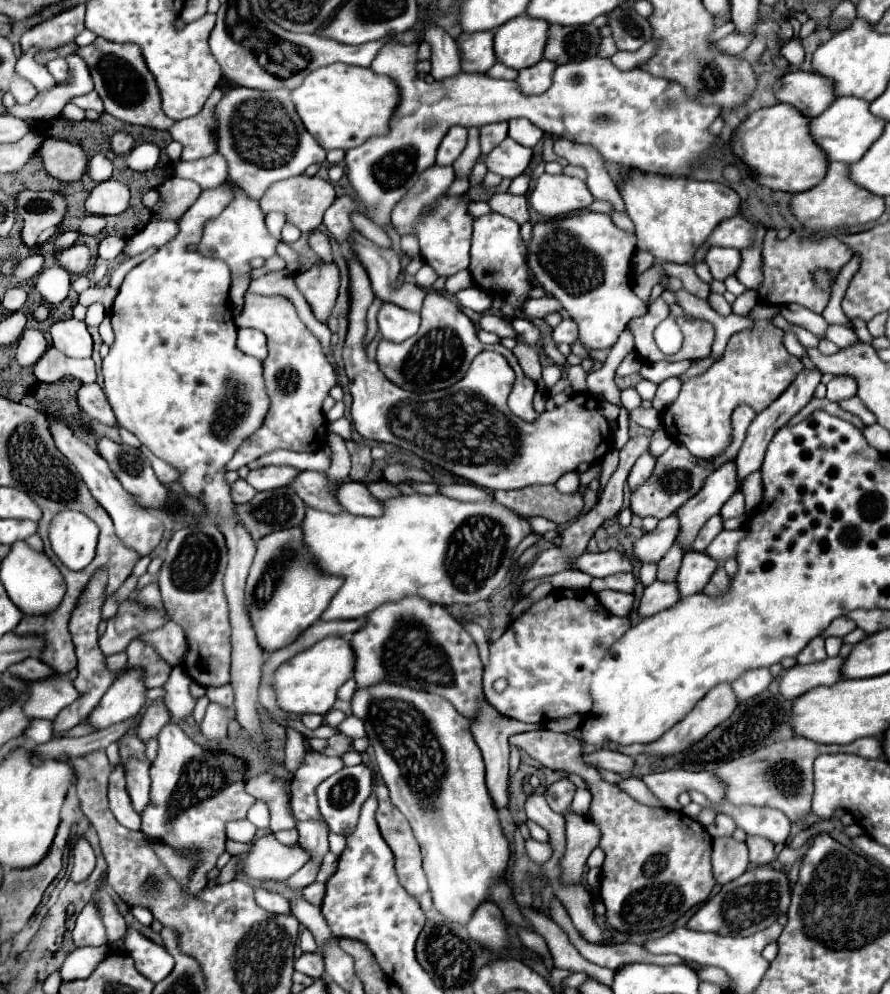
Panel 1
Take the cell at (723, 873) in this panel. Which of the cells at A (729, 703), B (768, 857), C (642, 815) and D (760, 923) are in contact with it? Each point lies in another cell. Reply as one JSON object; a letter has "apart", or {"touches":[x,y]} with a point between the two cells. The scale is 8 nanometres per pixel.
{"A":"apart","B":{"touches":[747,853]},"C":{"touches":[711,862]},"D":{"touches":[735,877]}}

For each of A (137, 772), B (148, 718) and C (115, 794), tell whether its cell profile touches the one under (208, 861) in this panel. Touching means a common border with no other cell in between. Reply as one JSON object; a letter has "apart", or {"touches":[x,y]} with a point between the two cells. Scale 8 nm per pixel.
{"A":{"touches":[149,791]},"B":{"touches":[169,716]},"C":{"touches":[141,822]}}

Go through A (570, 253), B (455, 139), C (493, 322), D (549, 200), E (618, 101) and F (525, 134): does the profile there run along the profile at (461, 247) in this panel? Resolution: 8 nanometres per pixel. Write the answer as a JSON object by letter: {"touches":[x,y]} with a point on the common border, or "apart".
{"A":"apart","B":{"touches":[443,164]},"C":"apart","D":"apart","E":{"touches":[408,190]},"F":"apart"}

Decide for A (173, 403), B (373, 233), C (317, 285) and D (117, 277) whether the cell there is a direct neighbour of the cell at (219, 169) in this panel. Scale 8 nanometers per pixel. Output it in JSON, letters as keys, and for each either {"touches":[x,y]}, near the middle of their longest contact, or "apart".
{"A":{"touches":[216,186]},"B":"apart","C":"apart","D":"apart"}

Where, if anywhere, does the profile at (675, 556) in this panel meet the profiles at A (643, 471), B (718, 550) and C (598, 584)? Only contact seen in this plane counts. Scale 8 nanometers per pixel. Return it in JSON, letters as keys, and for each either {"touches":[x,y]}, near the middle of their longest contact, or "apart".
{"A":"apart","B":"apart","C":"apart"}

